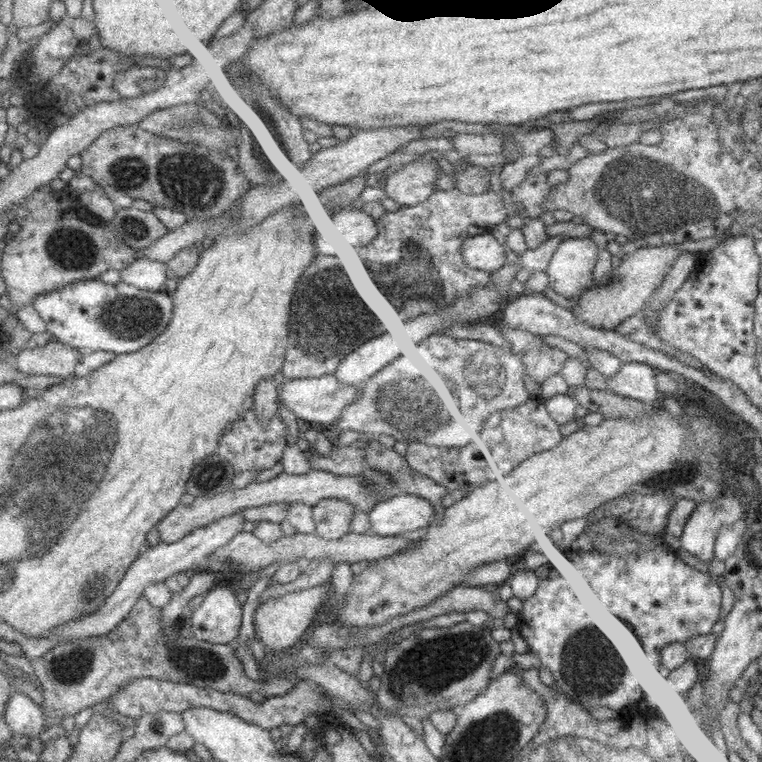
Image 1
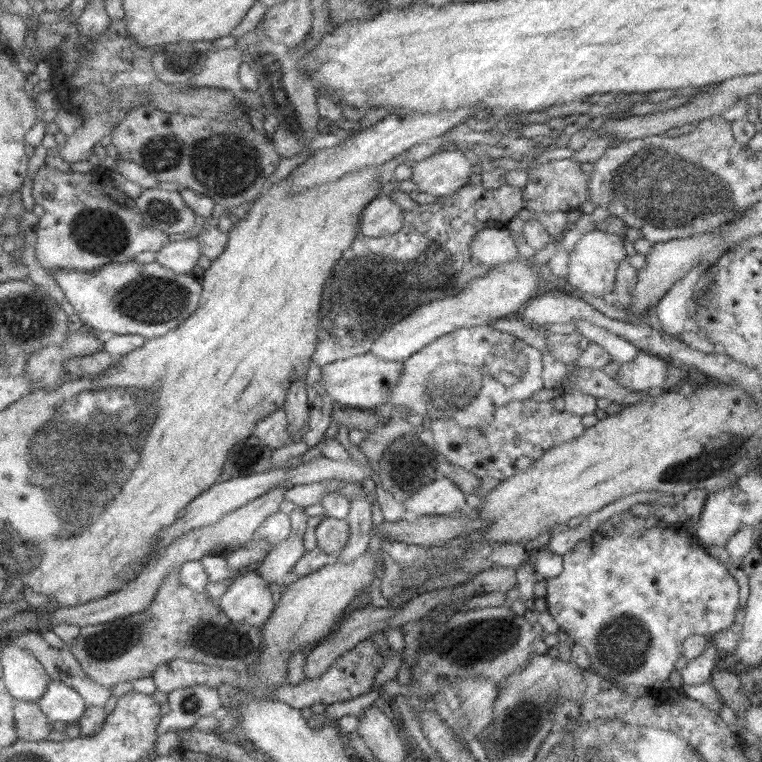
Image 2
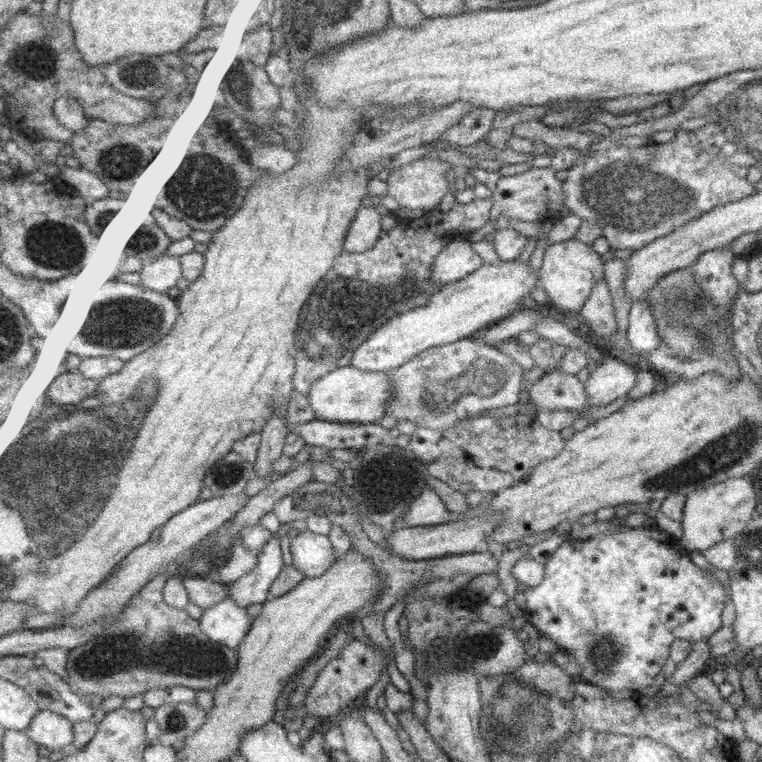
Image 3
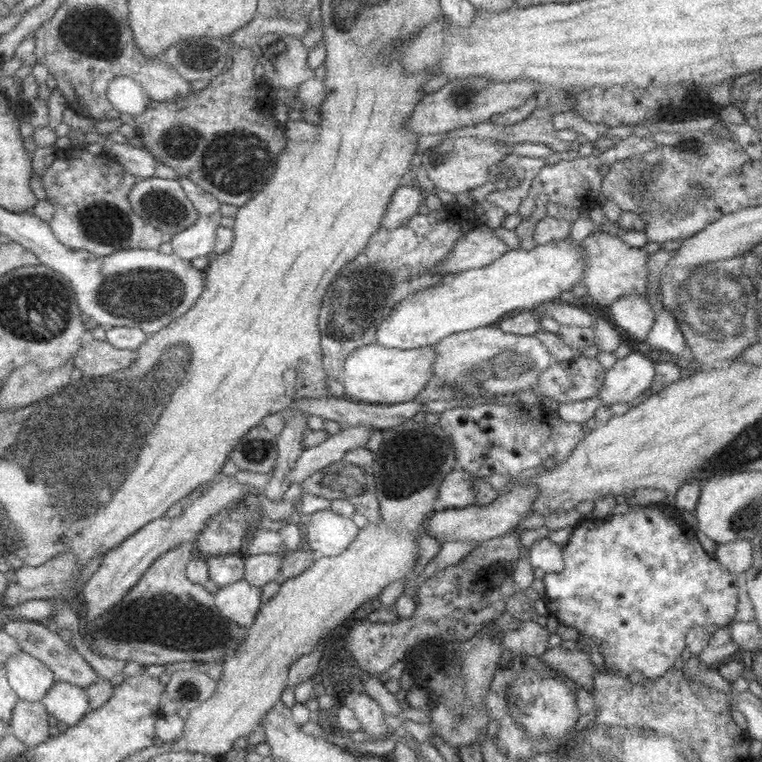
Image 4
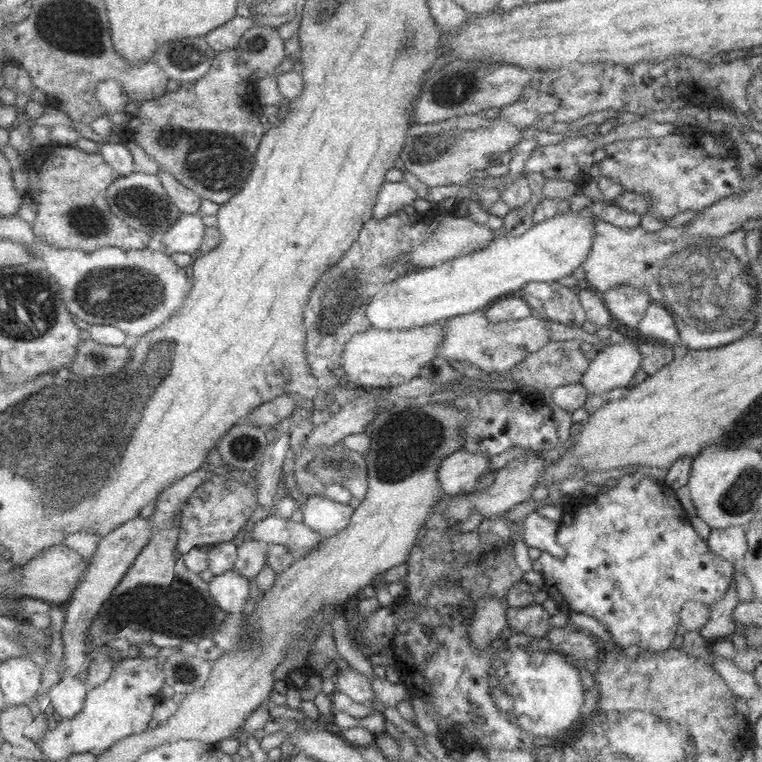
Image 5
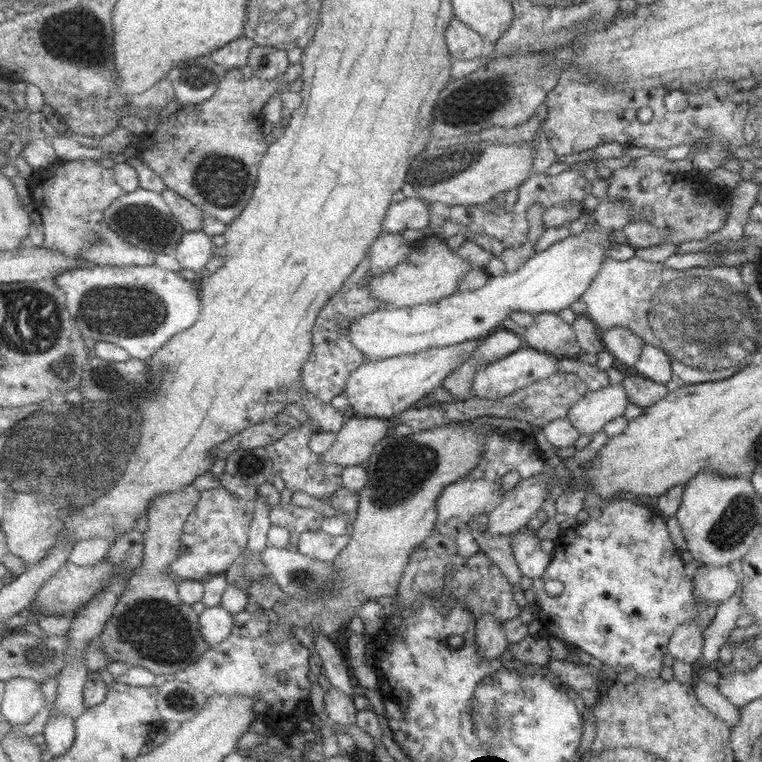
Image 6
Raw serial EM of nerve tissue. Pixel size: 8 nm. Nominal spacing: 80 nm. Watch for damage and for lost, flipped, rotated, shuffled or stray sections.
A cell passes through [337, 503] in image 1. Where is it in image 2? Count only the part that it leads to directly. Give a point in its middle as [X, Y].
[359, 522]

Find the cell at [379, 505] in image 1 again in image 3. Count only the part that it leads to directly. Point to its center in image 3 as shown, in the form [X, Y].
[426, 510]

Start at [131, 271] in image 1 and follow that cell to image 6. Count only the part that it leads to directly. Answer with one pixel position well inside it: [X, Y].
[194, 250]

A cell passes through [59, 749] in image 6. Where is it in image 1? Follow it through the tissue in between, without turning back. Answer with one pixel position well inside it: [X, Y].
[23, 717]

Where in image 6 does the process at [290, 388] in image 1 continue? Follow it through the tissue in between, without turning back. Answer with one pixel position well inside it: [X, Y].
[379, 388]

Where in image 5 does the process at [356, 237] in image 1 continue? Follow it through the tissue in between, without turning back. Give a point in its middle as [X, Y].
[392, 197]

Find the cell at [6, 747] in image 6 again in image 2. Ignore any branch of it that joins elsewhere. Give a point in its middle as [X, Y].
[31, 725]

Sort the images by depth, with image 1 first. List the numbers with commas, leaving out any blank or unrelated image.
1, 2, 3, 4, 5, 6

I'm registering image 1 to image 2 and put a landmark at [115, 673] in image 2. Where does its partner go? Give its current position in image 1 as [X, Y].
[82, 693]

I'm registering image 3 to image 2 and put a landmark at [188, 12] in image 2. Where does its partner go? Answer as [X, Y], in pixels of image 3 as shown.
[141, 24]

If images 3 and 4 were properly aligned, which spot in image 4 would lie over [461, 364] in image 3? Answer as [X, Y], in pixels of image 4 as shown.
[488, 350]

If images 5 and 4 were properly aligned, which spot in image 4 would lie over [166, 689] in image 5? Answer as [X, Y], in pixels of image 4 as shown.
[169, 702]

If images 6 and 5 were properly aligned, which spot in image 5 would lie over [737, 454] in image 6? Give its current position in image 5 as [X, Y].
[742, 418]

